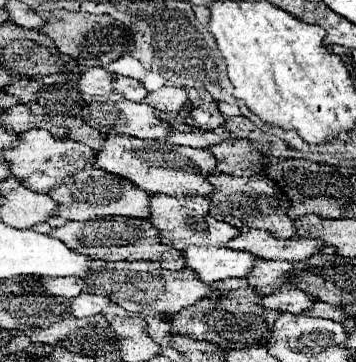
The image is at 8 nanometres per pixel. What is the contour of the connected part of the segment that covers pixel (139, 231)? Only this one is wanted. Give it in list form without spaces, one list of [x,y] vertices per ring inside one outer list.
[[[111,216],[89,222],[65,222],[63,226],[53,228],[49,236],[61,240],[67,248],[95,260],[107,260],[107,262],[147,260],[147,262],[161,262],[165,264],[167,270],[183,270],[183,256],[179,256],[179,250],[159,244],[159,236],[155,236],[155,230],[147,224],[147,220]]]

